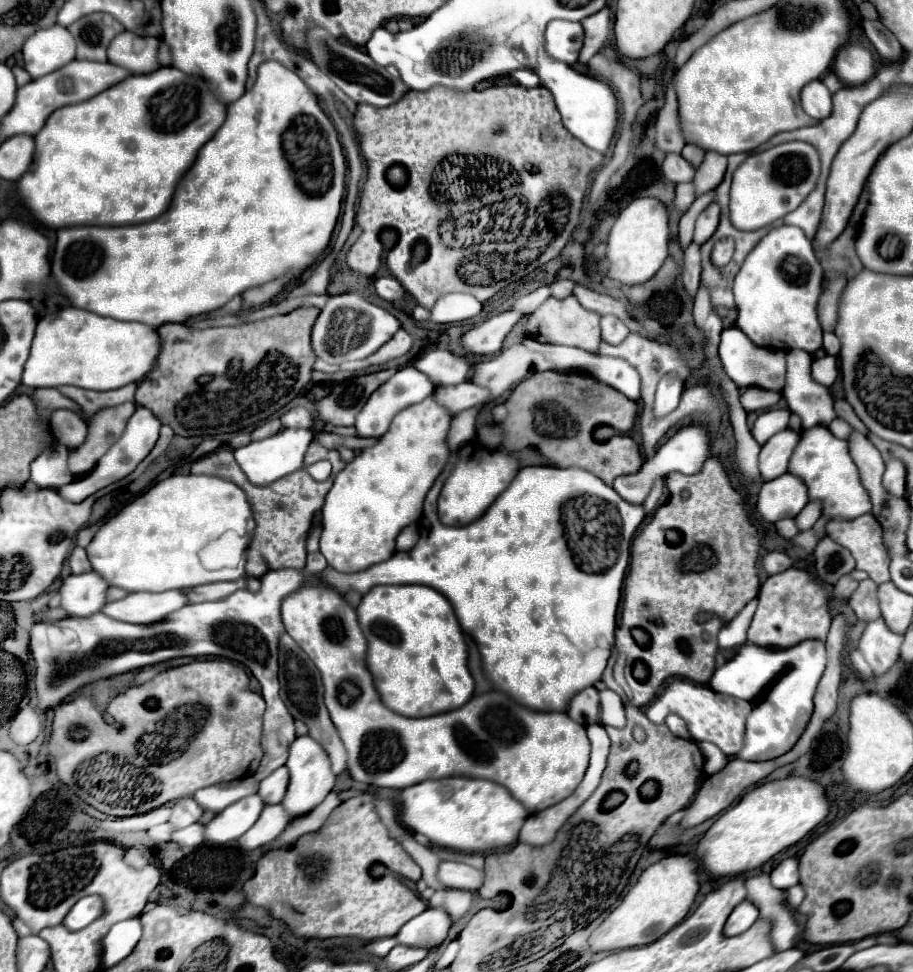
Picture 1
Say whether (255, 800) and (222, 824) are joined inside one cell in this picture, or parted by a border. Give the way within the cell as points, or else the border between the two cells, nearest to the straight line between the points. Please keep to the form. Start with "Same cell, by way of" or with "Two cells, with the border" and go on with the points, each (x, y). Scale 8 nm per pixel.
Same cell, by way of (239, 823)

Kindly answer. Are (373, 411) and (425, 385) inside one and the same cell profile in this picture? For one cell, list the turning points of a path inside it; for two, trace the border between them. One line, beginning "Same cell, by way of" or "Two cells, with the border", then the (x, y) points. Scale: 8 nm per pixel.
Same cell, by way of (387, 402)

